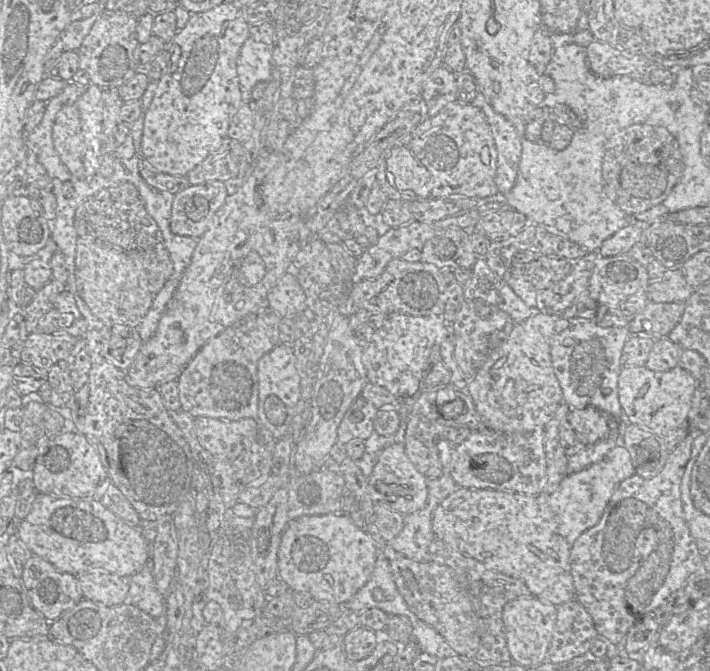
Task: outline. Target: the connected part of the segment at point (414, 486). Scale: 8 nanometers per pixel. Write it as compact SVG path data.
M401 440L394 441L380 453L367 482L368 492L375 504L384 505L403 516L420 510L427 500L427 478L410 461Z

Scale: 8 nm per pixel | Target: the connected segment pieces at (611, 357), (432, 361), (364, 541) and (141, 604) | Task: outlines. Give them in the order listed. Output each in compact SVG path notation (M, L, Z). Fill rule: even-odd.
M595 320L571 324L551 339L551 361L563 393L564 403L570 410L595 407L608 414L613 421L612 434L568 458L567 475L580 472L600 462L620 443L621 422L624 423L618 397L618 378L622 369L622 351L630 335L627 327L601 327Z
M386 315L370 343L363 348L362 363L367 380L384 387L400 404L412 404L425 391L425 380L434 365L441 361L440 346L446 321L442 316Z
M345 513L302 516L290 520L278 549L278 576L292 592L308 594L315 601L345 604L370 579L378 548Z
M149 562L128 578L128 602L157 619L165 613L165 597L158 591Z

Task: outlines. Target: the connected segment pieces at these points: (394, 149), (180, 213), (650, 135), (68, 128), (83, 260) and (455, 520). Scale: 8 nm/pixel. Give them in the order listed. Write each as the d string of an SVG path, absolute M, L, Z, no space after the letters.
M393 145L384 155L386 179L400 191L412 191L417 197L430 197L433 177L405 146Z
M219 180L189 185L174 196L170 226L175 235L200 239L228 196L228 184Z
M634 124L606 144L602 175L607 196L624 212L636 215L662 203L678 183L685 164L677 139L663 126Z
M95 84L87 86L85 93L73 104L64 105L57 113L52 138L54 147L59 154L61 161L67 170L78 178L79 180L86 180L92 178L99 172L100 156L102 146L102 132L103 132L103 116L104 116L104 102L102 98L103 89Z
M78 236L75 255L77 292L104 324L138 328L172 274L172 260L163 243L147 250L127 251L92 236Z
M460 487L434 510L432 529L437 539L458 552L478 560L490 570L520 580L542 602L558 607L575 599L570 566L571 545L560 532L546 493L527 495L506 490Z

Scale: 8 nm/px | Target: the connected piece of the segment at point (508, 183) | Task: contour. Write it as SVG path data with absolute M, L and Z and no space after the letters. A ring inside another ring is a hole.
M477 89L473 106L483 110L498 152L495 182L501 194L508 193L516 183L518 169L522 157L522 142L512 122L498 113Z

